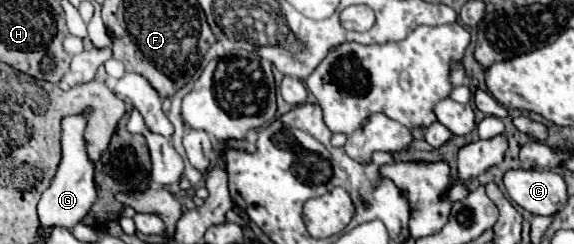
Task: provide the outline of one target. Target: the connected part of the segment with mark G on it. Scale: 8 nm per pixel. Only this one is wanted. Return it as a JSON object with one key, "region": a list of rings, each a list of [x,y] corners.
{"region":[[[68,116],[62,120],[62,162],[54,176],[50,188],[42,194],[38,202],[38,220],[42,228],[74,228],[92,208],[96,202],[96,188],[94,188],[94,164],[86,156],[86,142],[84,142],[84,126],[86,116]]]}

